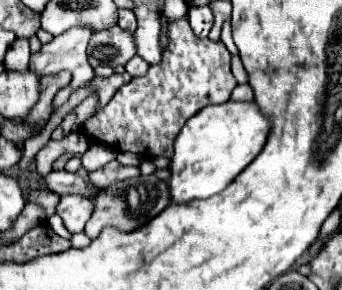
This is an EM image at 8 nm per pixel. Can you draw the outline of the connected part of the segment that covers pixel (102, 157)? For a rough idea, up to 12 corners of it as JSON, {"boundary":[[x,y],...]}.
{"boundary":[[96,143],[84,153],[86,171],[116,159],[116,149]]}

